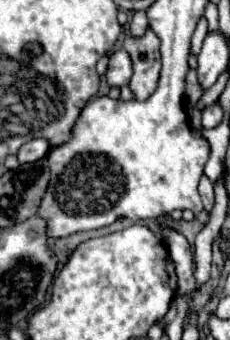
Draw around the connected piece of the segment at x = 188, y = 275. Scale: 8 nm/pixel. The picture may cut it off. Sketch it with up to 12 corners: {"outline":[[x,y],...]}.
{"outline":[[162,227],[178,293],[194,291],[194,257],[182,233]]}

